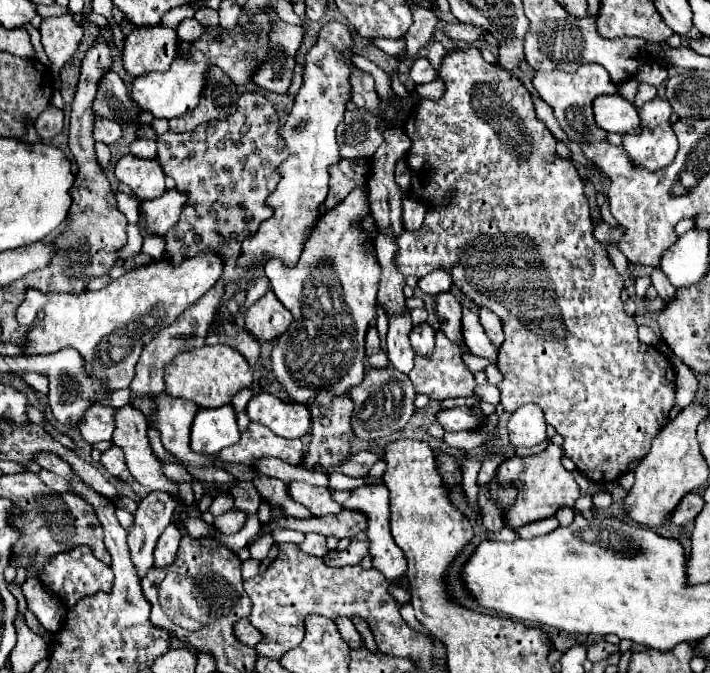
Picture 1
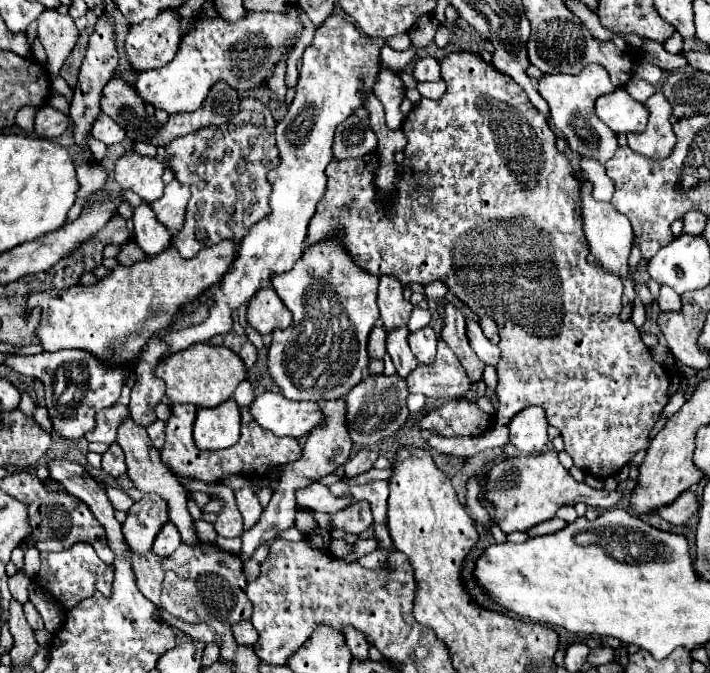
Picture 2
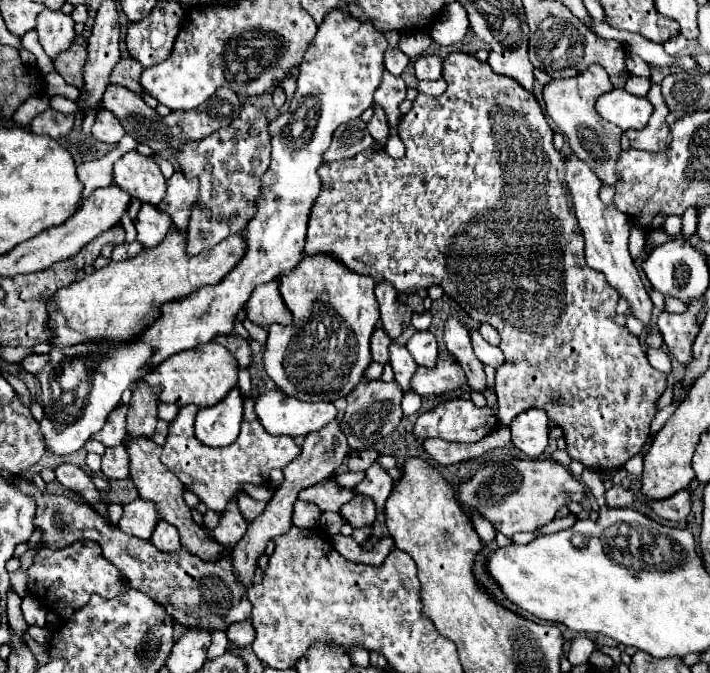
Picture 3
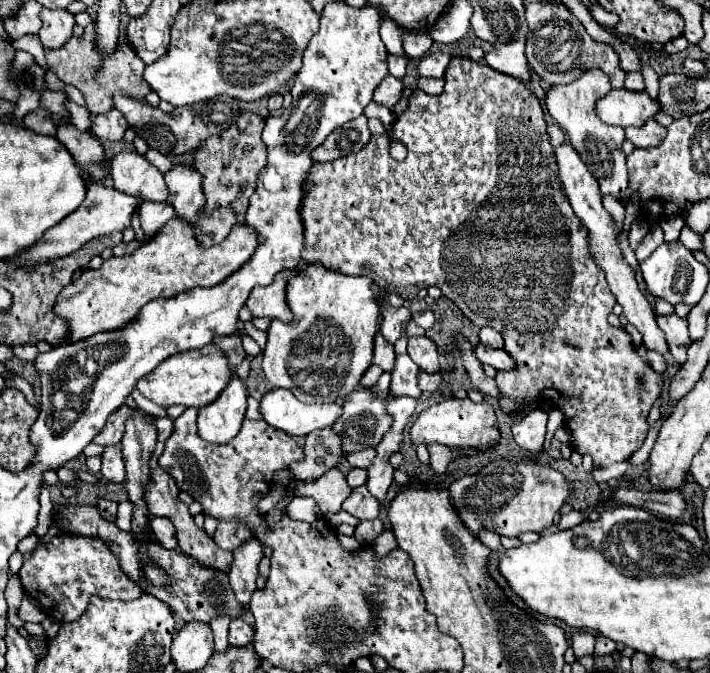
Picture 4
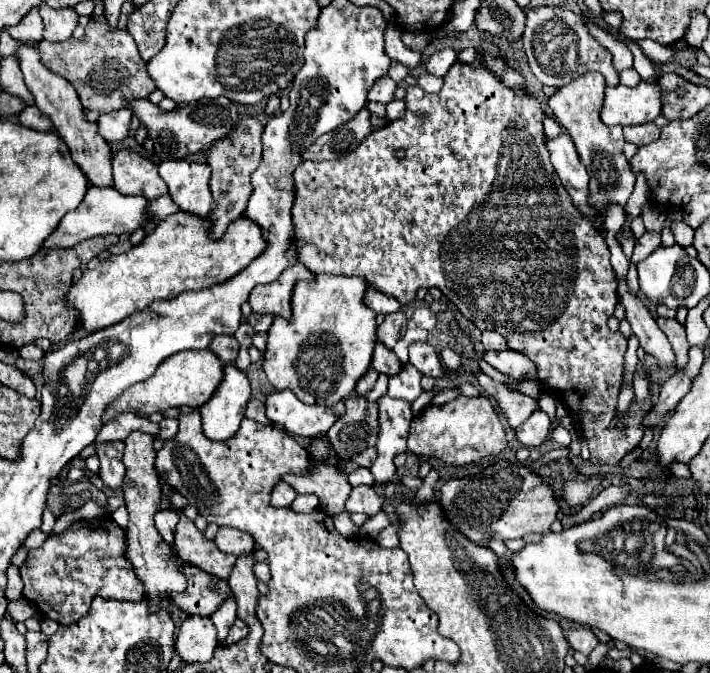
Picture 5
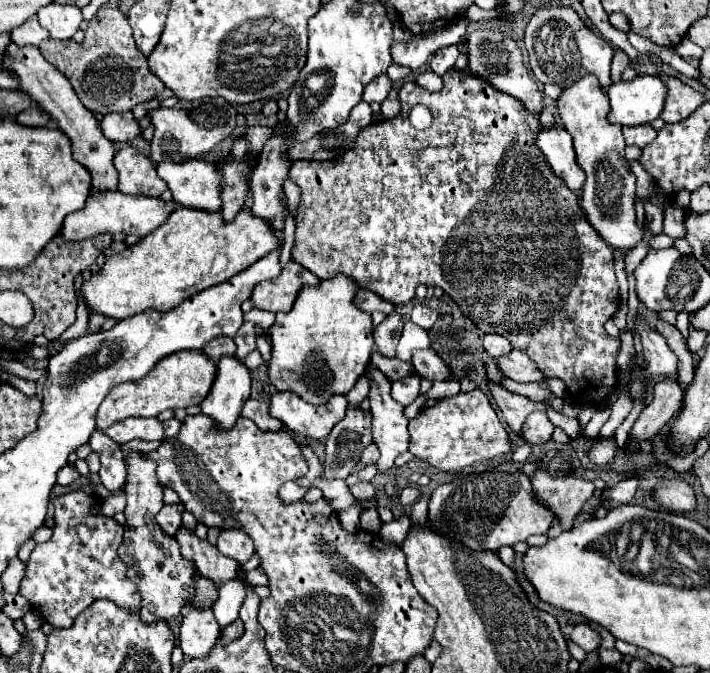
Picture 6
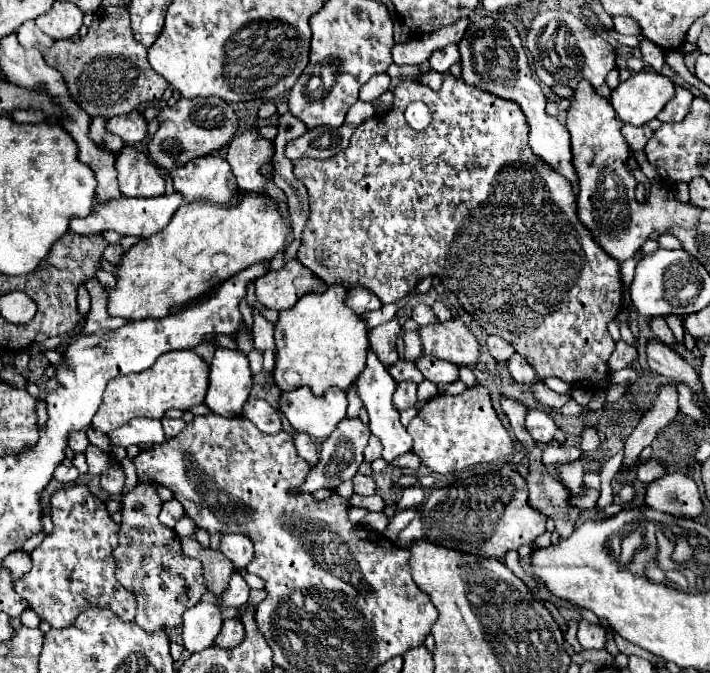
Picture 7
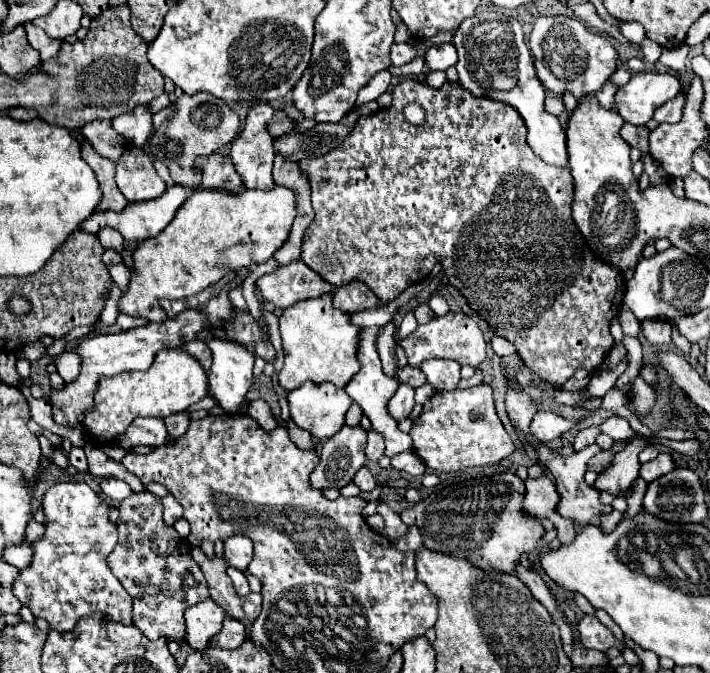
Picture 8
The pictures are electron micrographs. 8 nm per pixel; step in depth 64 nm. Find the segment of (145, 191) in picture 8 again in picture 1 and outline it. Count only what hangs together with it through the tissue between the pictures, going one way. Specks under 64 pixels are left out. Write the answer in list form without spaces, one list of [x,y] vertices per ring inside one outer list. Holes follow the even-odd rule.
[[[126,154],[116,164],[116,178],[128,184],[140,200],[154,200],[166,192],[166,176],[156,160],[142,160]]]

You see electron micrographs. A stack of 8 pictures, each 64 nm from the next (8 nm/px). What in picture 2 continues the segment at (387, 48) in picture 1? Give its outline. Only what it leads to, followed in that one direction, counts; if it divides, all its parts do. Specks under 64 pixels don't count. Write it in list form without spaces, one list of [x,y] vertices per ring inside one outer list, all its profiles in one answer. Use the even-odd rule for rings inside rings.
[[[398,34],[398,36],[386,38],[384,44],[390,46],[392,50],[408,50],[410,48],[410,38],[408,38],[408,34]]]

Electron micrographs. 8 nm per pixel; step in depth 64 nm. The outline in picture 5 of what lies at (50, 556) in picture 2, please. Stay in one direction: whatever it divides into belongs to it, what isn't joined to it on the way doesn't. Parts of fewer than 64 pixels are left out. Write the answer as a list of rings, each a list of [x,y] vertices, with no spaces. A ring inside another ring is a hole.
[[[112,520],[106,522],[108,530],[96,532],[74,522],[62,534],[48,536],[40,548],[28,552],[28,558],[20,568],[24,598],[34,602],[44,618],[68,626],[88,612],[94,596],[122,602],[140,602],[144,598],[144,584],[136,580],[136,574],[124,556],[124,530]]]

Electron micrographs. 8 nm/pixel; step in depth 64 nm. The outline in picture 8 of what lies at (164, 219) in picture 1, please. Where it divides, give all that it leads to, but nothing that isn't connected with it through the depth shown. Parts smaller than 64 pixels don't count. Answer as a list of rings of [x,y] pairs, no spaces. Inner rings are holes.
[[[210,154],[200,156],[196,160],[196,168],[202,172],[202,180],[198,188],[204,190],[222,190],[228,194],[236,194],[242,190],[242,180],[234,170],[232,160],[228,154]]]

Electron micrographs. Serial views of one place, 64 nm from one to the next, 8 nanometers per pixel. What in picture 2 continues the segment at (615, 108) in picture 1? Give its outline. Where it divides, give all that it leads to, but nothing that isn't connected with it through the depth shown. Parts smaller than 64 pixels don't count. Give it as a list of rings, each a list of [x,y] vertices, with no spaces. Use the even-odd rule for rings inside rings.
[[[624,88],[604,94],[596,100],[596,116],[614,132],[642,132],[648,122],[648,110],[636,102]]]

